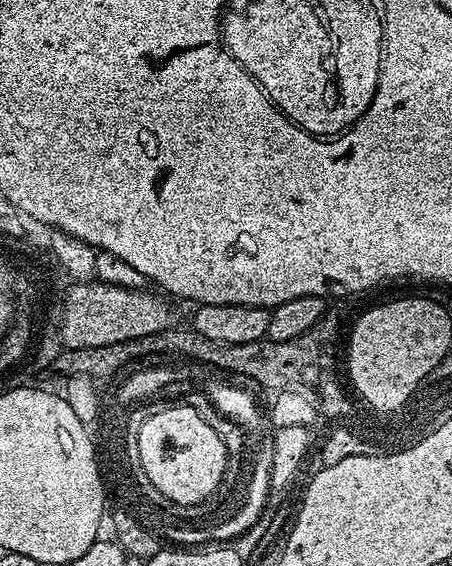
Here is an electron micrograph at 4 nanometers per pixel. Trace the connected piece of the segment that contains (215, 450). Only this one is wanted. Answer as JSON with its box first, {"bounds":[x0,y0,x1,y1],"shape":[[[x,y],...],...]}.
{"bounds":[138,403,225,506],"shape":[[[184,403],[151,415],[139,428],[138,458],[142,471],[155,487],[176,505],[200,506],[220,486],[224,477],[225,444],[203,419]]]}

